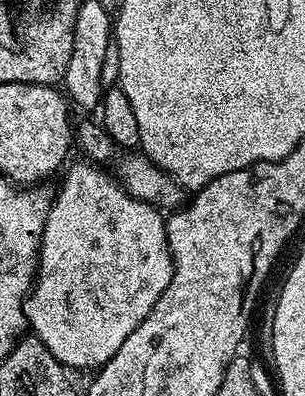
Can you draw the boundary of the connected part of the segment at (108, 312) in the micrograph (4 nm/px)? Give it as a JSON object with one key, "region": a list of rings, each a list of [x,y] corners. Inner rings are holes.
{"region":[[[81,161],[67,172],[62,187],[59,188],[58,194],[56,190],[50,203],[50,211],[42,233],[42,243],[38,249],[36,281],[26,299],[26,320],[32,333],[46,345],[48,352],[52,352],[52,356],[56,356],[56,360],[61,362],[63,366],[67,368],[75,366],[78,370],[94,372],[101,368],[105,362],[112,360],[112,356],[116,356],[116,352],[120,352],[120,344],[124,344],[124,340],[128,340],[128,336],[132,336],[132,332],[136,332],[138,325],[146,319],[148,312],[152,312],[156,300],[160,300],[164,288],[168,288],[168,284],[172,280],[174,261],[168,248],[166,223],[163,215],[158,215],[161,213],[155,207],[149,206],[147,202],[141,202],[140,199],[126,193],[111,175],[110,179],[105,174],[105,169],[99,168],[89,161]]]}

